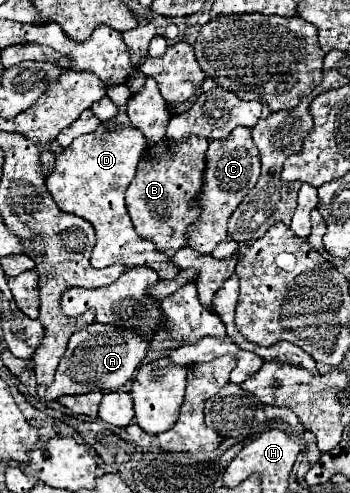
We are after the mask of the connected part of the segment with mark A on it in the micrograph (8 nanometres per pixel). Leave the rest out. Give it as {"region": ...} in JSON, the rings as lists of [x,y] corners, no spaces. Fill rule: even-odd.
{"region":[[[92,323],[90,327],[76,331],[70,337],[66,353],[56,369],[54,383],[46,389],[38,387],[38,397],[52,401],[60,395],[80,395],[80,393],[90,393],[94,389],[100,389],[100,391],[118,389],[128,379],[134,377],[134,371],[138,369],[146,351],[148,351],[148,341],[134,335],[132,331],[122,327]]]}

